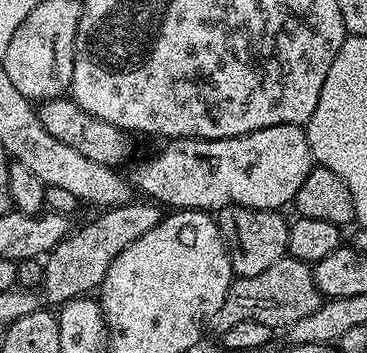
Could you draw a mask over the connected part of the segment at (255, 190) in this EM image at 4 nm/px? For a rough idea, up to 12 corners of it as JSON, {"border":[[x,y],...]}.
{"border":[[298,123],[174,139],[131,168],[168,209],[280,211],[314,166]]}

